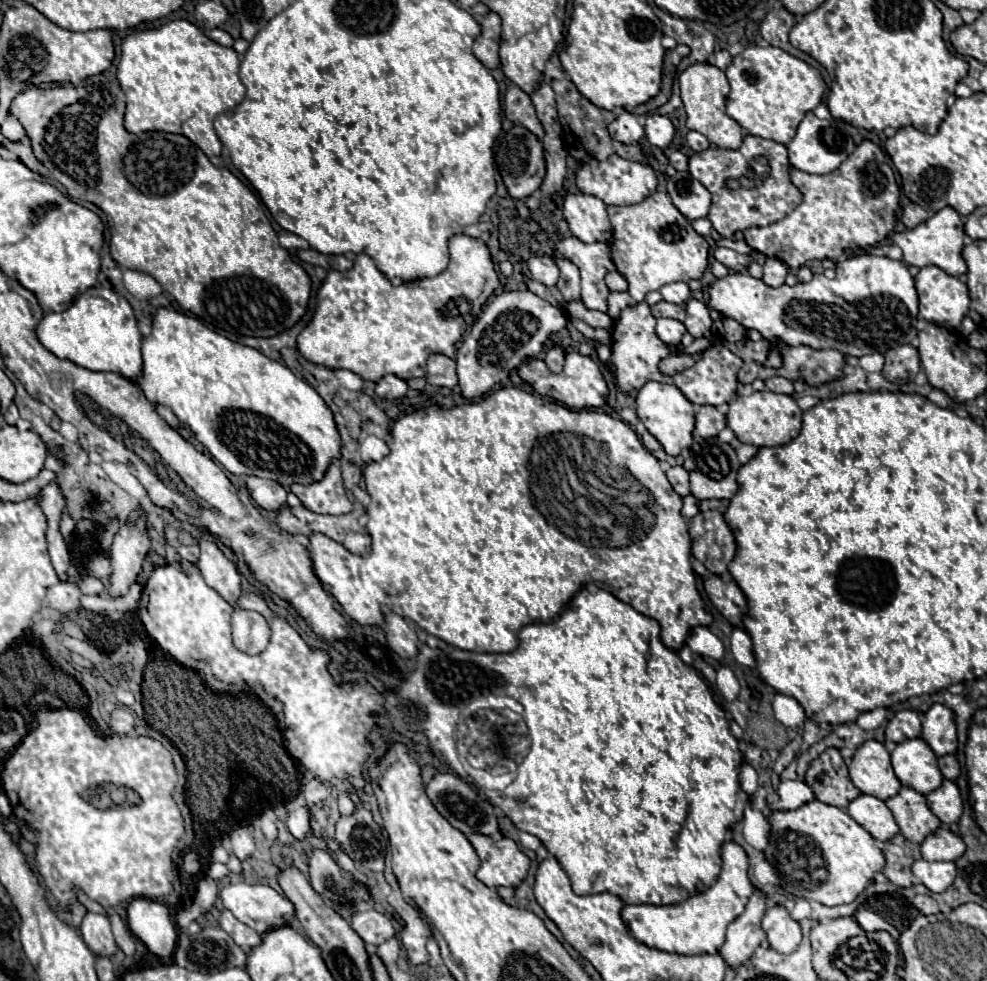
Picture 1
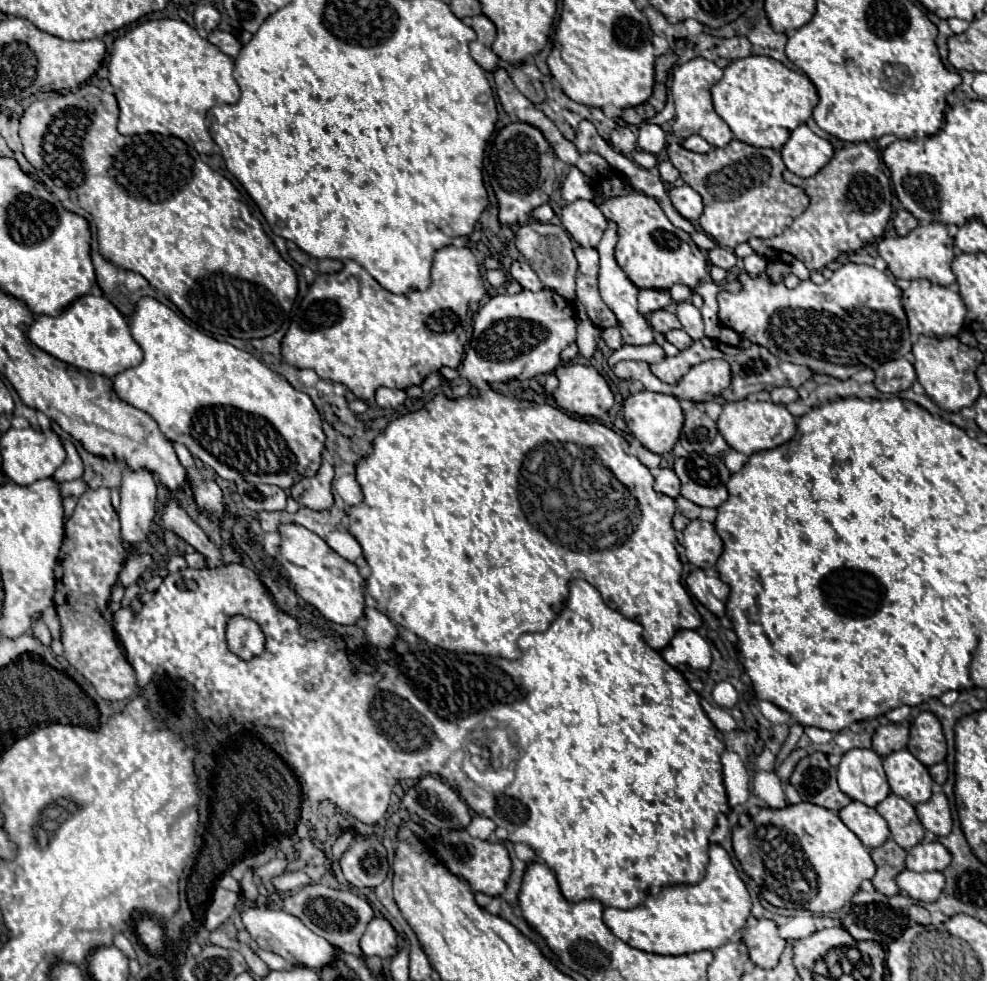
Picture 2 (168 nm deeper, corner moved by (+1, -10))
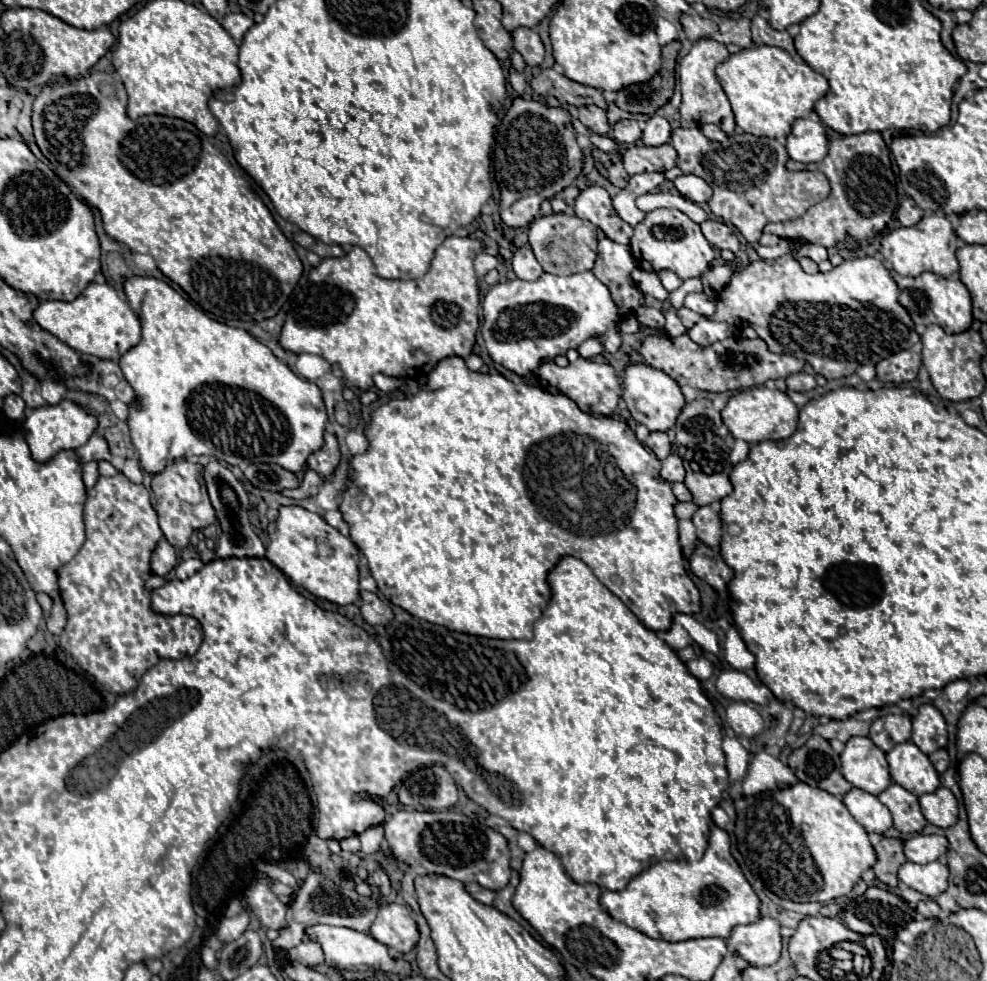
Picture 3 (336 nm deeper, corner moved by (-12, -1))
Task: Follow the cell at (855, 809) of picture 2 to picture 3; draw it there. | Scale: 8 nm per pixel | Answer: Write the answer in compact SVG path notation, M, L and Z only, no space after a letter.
M852 788L850 792L846 792L842 802L850 810L850 814L856 818L856 822L866 828L866 832L884 834L888 828L892 828L890 810L876 796L860 788Z

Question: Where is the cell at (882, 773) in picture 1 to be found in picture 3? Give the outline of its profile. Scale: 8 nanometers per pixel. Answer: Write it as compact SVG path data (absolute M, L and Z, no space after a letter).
M850 738L840 754L840 762L842 776L854 788L878 796L892 784L886 756L874 742L870 742L870 738Z

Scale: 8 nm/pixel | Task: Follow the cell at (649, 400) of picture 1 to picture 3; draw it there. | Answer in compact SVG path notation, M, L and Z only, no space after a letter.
M628 364L626 366L626 374L624 374L624 390L622 390L622 398L628 406L628 412L632 414L632 418L640 424L644 424L648 430L662 430L666 432L668 428L674 426L680 410L684 408L686 400L680 392L680 386L662 370L656 370L648 364Z

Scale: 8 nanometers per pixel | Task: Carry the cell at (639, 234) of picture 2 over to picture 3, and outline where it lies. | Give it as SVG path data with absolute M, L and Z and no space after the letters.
M658 208L654 212L648 212L646 218L638 222L638 226L634 226L630 250L640 268L652 272L672 270L682 280L702 276L710 268L710 262L714 258L712 246L704 238L700 226L676 208Z

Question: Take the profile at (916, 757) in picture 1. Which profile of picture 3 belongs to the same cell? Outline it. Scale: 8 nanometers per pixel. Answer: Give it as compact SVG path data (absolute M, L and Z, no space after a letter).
M902 742L894 746L890 752L886 752L886 760L892 780L914 796L934 792L940 786L938 772L914 742Z

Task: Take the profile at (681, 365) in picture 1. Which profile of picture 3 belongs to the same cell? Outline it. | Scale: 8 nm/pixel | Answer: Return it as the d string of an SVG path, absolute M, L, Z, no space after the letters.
M650 334L642 340L640 354L650 366L664 370L680 386L692 386L692 388L706 390L706 392L726 392L726 388L738 390L738 388L758 386L768 380L786 378L794 372L800 372L806 364L800 358L770 352L766 342L760 338L754 338L754 340L726 338L724 342L716 342L708 348L700 348L696 342L690 340L688 334L682 334L676 338L670 338L666 334L662 336Z

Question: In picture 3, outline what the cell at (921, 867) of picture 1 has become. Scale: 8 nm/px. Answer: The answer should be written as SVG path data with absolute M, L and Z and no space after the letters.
M940 860L924 866L906 862L898 870L898 880L920 894L934 898L948 888L948 866Z

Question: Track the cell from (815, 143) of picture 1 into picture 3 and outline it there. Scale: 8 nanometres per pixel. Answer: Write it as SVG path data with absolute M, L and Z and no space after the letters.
M808 118L794 120L792 130L786 136L786 150L794 162L820 162L828 152L826 128Z

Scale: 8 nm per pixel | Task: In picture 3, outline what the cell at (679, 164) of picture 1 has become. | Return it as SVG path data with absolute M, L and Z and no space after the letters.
M630 144L622 150L622 160L630 176L642 172L666 172L676 166L676 150L670 144L658 148Z

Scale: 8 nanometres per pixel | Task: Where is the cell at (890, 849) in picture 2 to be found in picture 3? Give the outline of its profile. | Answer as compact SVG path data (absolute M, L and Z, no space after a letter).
M882 838L876 846L876 864L872 866L876 878L880 882L884 882L888 888L896 888L898 886L898 878L896 872L898 868L906 862L904 856L904 848L902 848L902 840L894 840L894 838Z

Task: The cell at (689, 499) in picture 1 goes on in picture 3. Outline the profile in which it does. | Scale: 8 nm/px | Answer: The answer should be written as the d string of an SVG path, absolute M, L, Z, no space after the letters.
M676 502L674 506L674 512L676 512L676 518L692 518L692 514L696 512L696 504L694 502Z

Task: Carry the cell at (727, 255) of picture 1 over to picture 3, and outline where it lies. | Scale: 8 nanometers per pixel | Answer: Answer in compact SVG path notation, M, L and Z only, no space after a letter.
M710 218L710 220L704 220L704 222L700 224L700 228L702 228L702 234L706 236L706 240L708 240L712 246L716 246L716 248L720 248L720 250L728 248L728 250L732 250L732 252L738 252L740 242L738 242L736 234L732 232L732 228L730 228L728 224Z

